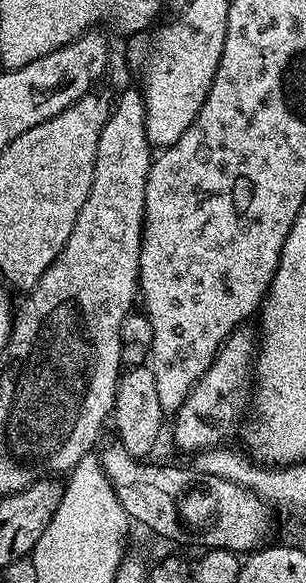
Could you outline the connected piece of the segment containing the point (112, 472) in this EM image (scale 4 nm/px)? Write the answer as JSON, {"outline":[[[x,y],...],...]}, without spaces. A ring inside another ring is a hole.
{"outline":[[[116,441],[110,443],[110,447],[100,448],[101,464],[114,493],[118,495],[119,504],[126,510],[134,524],[142,523],[143,526],[150,527],[155,534],[166,535],[177,543],[198,543],[201,549],[224,549],[234,553],[242,553],[241,551],[252,553],[268,540],[265,538],[273,527],[273,519],[269,516],[270,504],[242,483],[233,483],[223,477],[194,472],[185,465],[171,468],[169,475],[152,475],[151,472],[144,471],[141,468],[142,464],[135,461],[133,455],[127,453],[127,449],[123,449],[120,443]]]}

